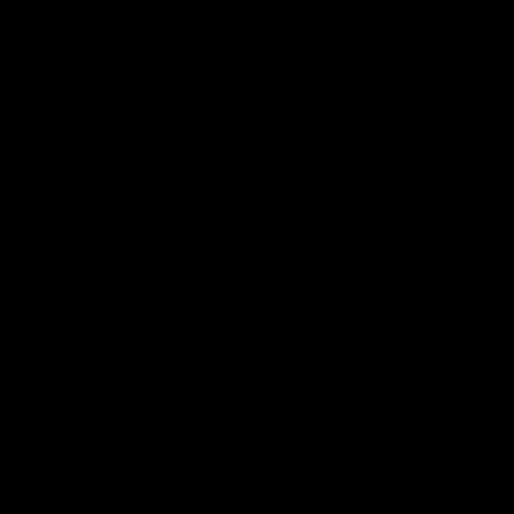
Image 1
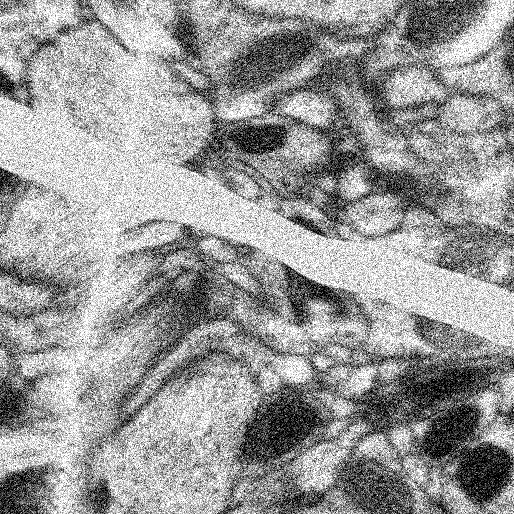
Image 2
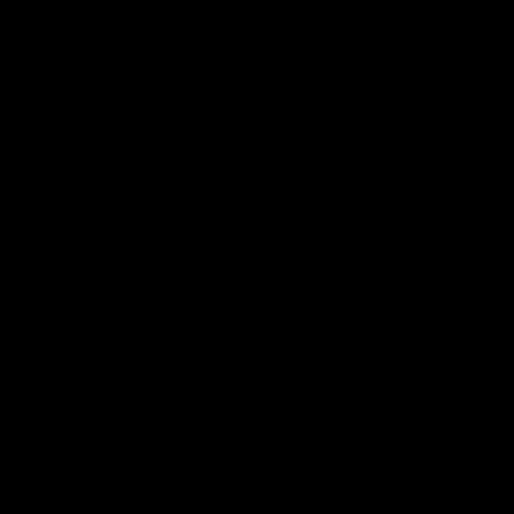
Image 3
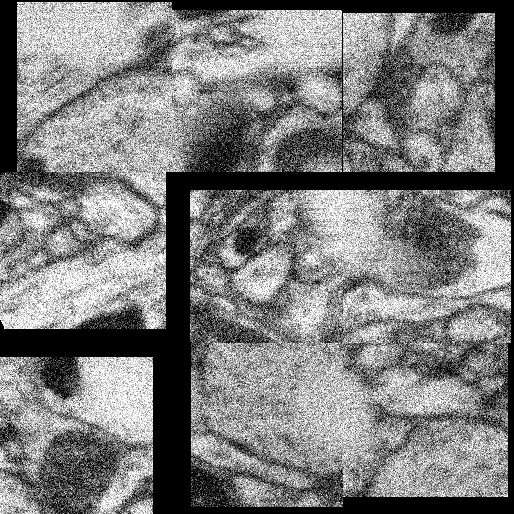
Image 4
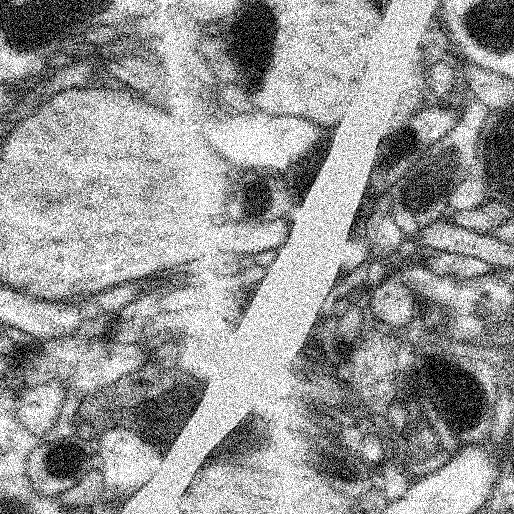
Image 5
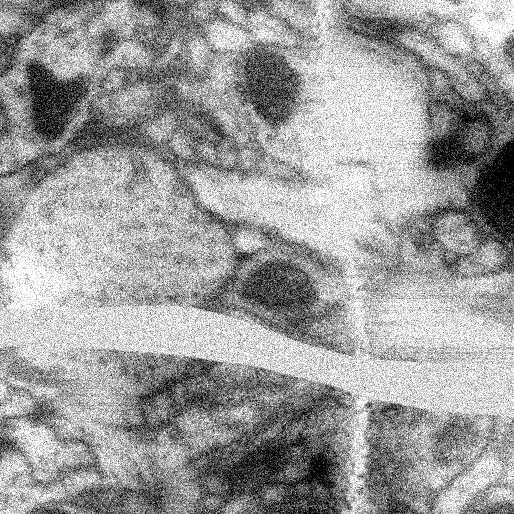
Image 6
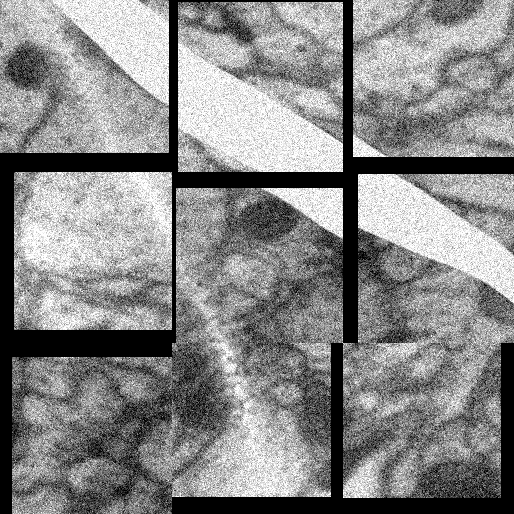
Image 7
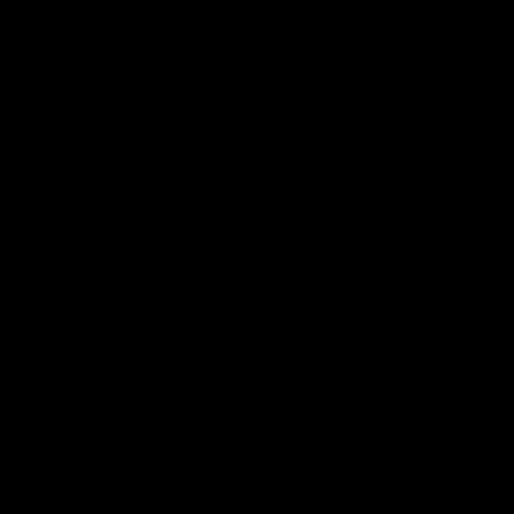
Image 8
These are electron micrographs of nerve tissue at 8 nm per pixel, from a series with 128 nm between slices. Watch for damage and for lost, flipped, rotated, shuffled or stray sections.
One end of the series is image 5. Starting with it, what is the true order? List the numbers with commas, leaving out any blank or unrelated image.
5, 6, 7, 2, 4

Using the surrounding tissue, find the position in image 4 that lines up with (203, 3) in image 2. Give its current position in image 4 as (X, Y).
(29, 403)

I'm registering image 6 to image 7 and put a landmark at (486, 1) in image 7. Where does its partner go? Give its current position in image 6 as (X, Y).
(460, 164)

